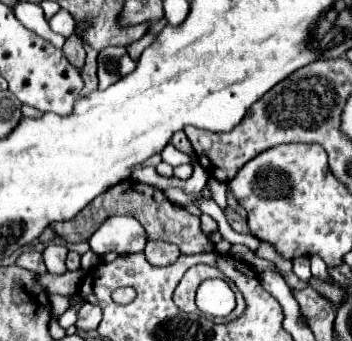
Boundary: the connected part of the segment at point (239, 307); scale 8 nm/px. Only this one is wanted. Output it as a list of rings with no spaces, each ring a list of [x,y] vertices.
[[[229,281],[228,283],[229,283],[231,289],[233,290],[233,292],[235,293],[236,307],[235,307],[234,311],[232,311],[232,315],[230,315],[230,317],[226,317],[223,320],[223,323],[230,323],[230,321],[234,321],[234,319],[238,319],[238,317],[242,317],[242,313],[244,313],[245,307],[246,307],[243,296],[239,292],[236,285],[234,285],[234,283],[231,281]]]

